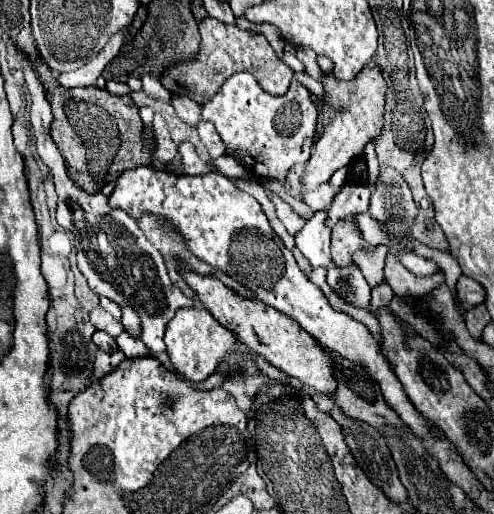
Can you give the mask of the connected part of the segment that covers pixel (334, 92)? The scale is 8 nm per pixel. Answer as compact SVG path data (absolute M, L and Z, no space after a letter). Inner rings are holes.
M371 59L371 63L365 65L365 69L361 69L361 73L353 81L339 81L333 75L329 75L327 79L323 79L323 87L329 95L329 101L337 103L337 107L341 107L343 111L329 127L325 127L323 135L315 141L313 155L307 161L305 173L301 177L303 193L315 191L319 185L327 183L337 169L347 167L353 157L359 157L363 153L365 143L379 135L379 125L383 115L383 99L387 87L375 59Z

